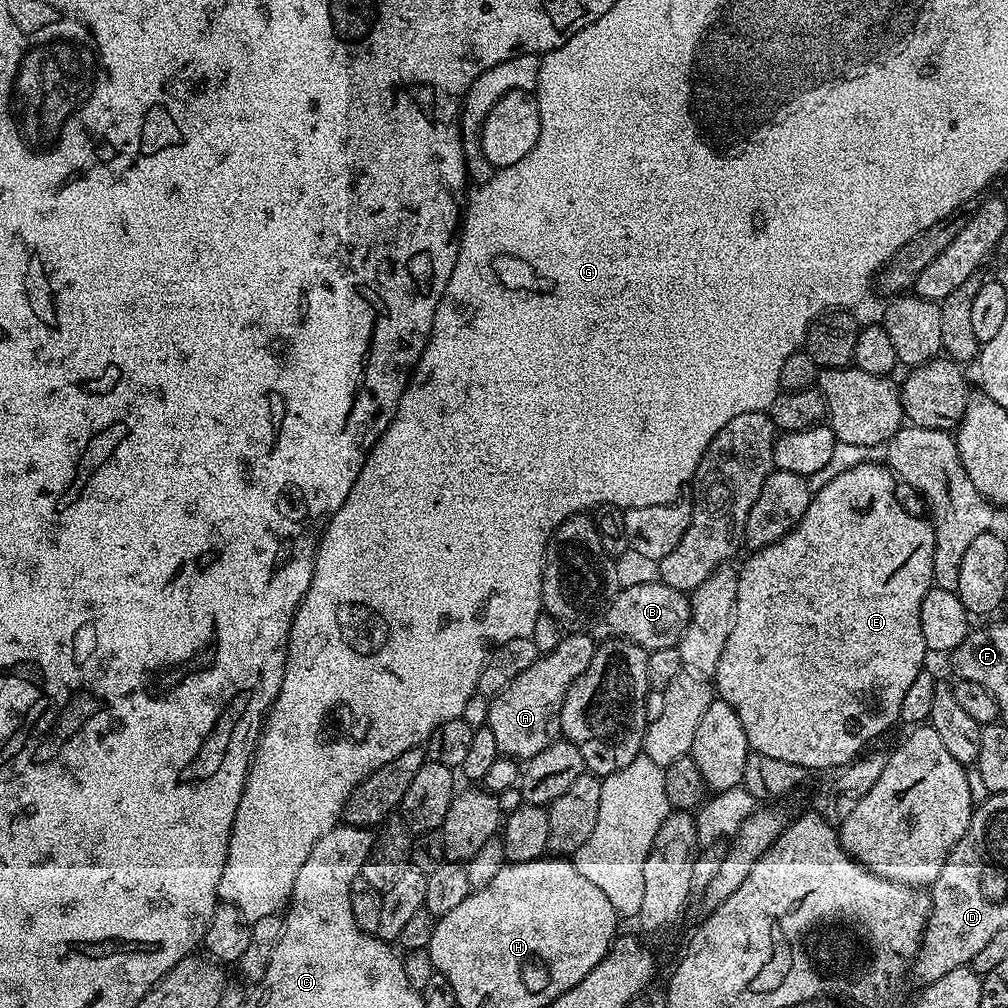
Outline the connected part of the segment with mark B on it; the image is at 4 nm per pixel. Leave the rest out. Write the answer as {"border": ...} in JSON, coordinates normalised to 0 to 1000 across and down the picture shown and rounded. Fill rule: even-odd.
{"border":[[[657,578],[616,582],[609,594],[603,598],[601,606],[596,607],[590,616],[590,630],[595,633],[622,633],[633,641],[643,644],[644,647],[658,643],[670,643],[675,638],[677,629],[687,612],[687,601],[684,592],[678,587],[669,585]]]}

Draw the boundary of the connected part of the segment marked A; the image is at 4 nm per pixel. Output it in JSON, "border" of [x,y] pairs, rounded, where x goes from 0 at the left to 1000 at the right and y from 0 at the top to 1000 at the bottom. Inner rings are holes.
{"border":[[[571,625],[561,630],[550,645],[537,650],[530,661],[518,665],[502,685],[485,693],[482,721],[490,728],[497,751],[523,756],[557,729],[556,709],[562,688],[581,661],[585,661],[585,653],[589,653],[591,648],[592,636],[583,629],[582,626]]]}

